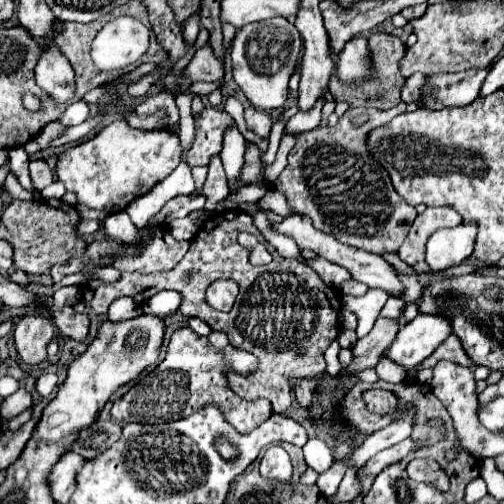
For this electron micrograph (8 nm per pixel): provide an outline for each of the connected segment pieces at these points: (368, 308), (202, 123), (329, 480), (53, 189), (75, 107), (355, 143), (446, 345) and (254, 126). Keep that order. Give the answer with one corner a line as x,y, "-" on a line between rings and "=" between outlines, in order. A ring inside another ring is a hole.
370,289
364,297
353,295
342,297
342,307
358,315
358,327
356,327
358,339
362,339
364,335
370,333
370,329
378,319
378,313
384,307
386,299
388,299
388,293
382,293
380,289
=
206,107
200,119
196,119
196,139
192,149
186,155
190,167
208,165
210,157
222,151
222,135
228,125
232,125
232,117
226,111
=
336,459
328,471
319,474
316,484
321,495
329,498
330,495
336,493
338,485
340,485
340,481
342,481
342,477
344,477
344,471
348,471
348,463
340,463
340,461
=
59,180
54,181
51,185
41,191
43,199
60,199
66,193
63,183
=
78,101
78,103
68,105
68,109
64,111
64,115
62,115
58,121
64,123
64,125
68,125
68,127
72,127
72,125
82,123
82,121
88,117
88,113
90,113
90,103
=
414,73
406,79
406,85
402,87
402,101
396,107
392,107
388,111
348,109
334,127
318,127
308,133
300,133
294,149
288,155
286,171
282,171
280,179
272,185
272,189
286,195
294,213
310,217
316,229
320,229
324,233
332,233
336,239
340,239
340,243
356,247
356,249
364,249
370,253
378,253
378,255
398,253
400,245
404,243
404,239
408,235
408,227
412,227
412,221
416,219
418,213
416,213
416,207
412,207
412,205
404,203
404,199
400,199
400,195
392,187
388,171
370,157
370,153
364,147
364,141
372,129
382,127
388,121
392,121
396,115
404,113
410,103
418,103
420,93
424,89
424,83
426,83
426,75
-
358,115
366,115
368,121
364,125
354,125
352,119
=
452,333
428,359
424,359
420,367
434,367
440,359
450,359
450,361
460,363
460,365
464,365
464,367
476,367
476,365
472,363
472,359
468,357
468,353
462,349
460,339
456,339
454,333
=
248,107
248,109
244,111
244,117
246,117
248,129
250,129
254,135
258,135
258,137
262,137
262,139
268,137
270,127
272,127
272,117
270,117
270,113
260,111
260,109
254,109
254,107

